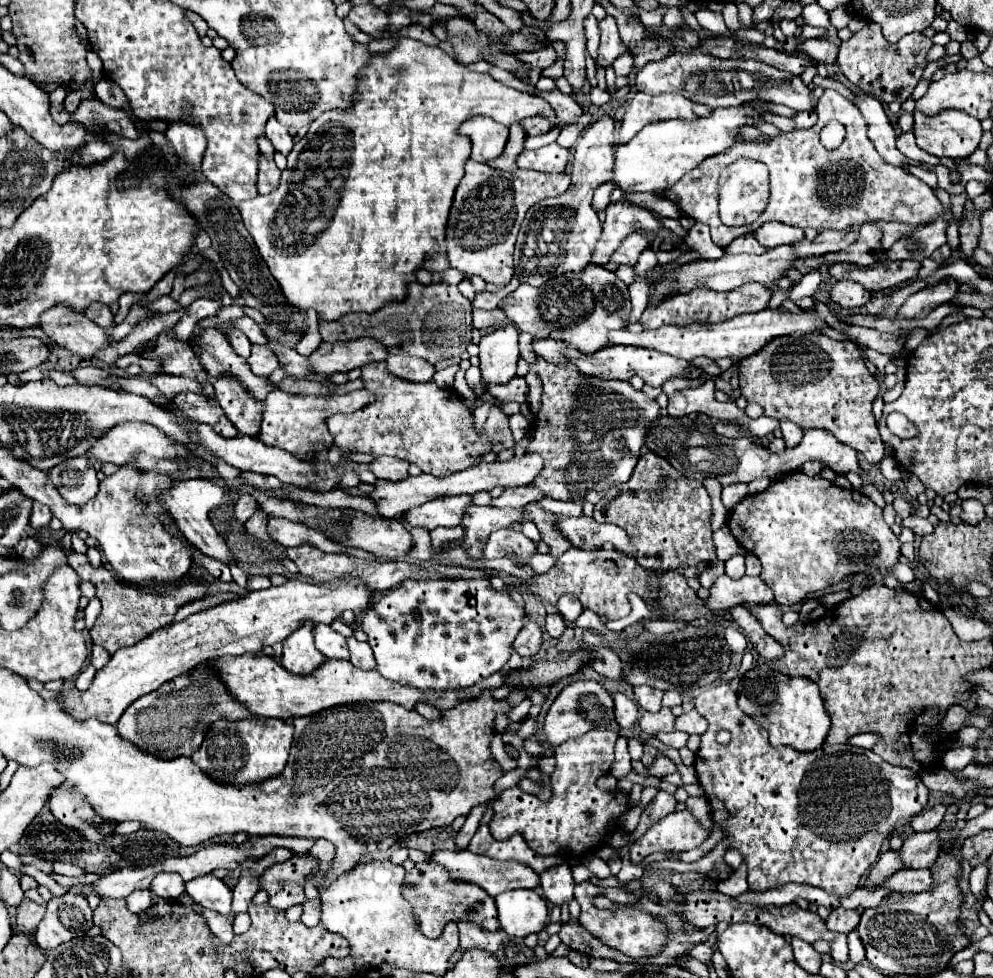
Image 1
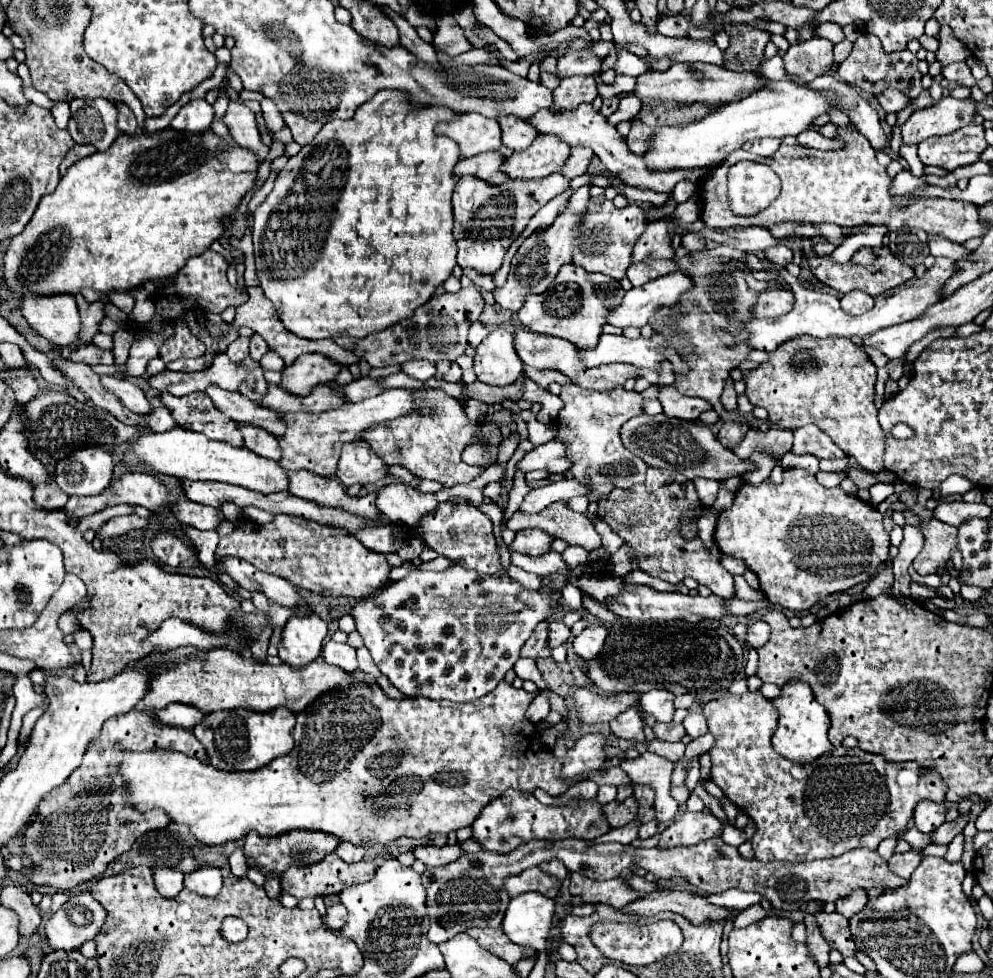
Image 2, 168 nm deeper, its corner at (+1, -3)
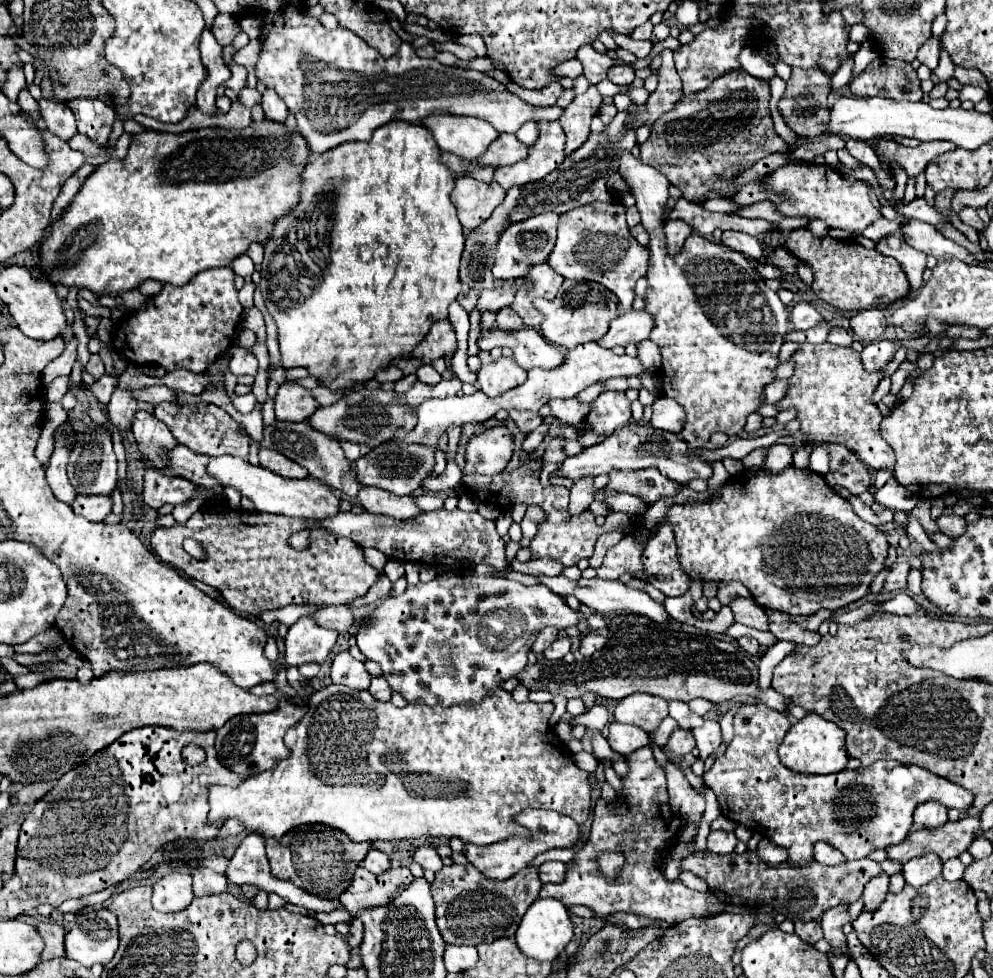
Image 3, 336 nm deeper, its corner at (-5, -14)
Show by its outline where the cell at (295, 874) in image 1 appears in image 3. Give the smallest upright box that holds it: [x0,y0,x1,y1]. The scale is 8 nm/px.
[340,867,412,917]

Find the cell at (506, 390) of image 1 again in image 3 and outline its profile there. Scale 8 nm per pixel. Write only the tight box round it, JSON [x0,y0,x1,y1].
[548,397,588,425]

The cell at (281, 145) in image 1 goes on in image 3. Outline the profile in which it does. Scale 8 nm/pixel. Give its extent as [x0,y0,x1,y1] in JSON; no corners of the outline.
[260,89,288,123]

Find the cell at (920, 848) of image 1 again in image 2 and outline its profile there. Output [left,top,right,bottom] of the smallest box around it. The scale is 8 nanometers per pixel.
[932,814,968,844]

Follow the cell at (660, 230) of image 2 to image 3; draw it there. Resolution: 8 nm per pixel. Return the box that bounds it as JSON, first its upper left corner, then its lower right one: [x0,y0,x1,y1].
[664,219,692,255]

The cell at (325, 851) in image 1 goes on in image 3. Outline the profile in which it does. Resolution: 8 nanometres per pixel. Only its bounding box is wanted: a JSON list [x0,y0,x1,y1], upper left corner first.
[360,849,390,875]

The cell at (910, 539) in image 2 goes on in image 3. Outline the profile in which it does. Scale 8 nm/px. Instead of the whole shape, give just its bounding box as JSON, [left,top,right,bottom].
[880,563,910,593]

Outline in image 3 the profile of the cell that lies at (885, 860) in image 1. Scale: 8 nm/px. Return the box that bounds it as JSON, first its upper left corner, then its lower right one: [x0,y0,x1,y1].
[902,855,942,887]

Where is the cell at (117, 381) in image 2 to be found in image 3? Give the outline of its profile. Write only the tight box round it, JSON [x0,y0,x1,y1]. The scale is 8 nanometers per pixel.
[132,411,176,469]

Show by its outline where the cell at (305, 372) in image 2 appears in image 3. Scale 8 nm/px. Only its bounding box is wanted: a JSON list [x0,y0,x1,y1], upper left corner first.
[274,383,318,423]

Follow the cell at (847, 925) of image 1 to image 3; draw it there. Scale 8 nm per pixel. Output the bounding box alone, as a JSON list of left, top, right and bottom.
[862,873,890,911]

